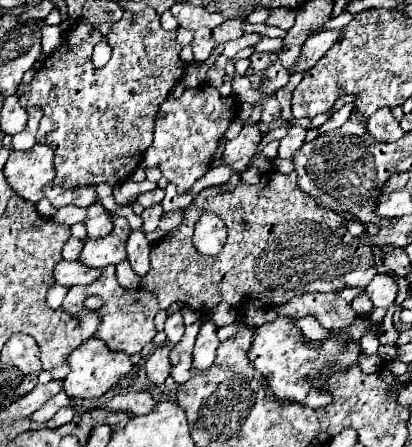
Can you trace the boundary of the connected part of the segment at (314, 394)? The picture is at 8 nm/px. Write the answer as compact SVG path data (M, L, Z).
M278 316L274 322L262 324L256 328L252 350L250 350L250 360L252 360L254 368L258 368L264 374L270 390L274 392L274 396L278 400L300 402L300 404L306 404L312 408L328 406L332 396L326 388L314 384L316 378L318 376L330 378L336 370L340 370L340 368L344 370L344 366L356 364L360 358L360 338L374 328L376 326L370 326L368 316L358 316L356 322L352 322L352 326L342 328L340 332L336 332L336 336L312 342L294 324L294 318Z

